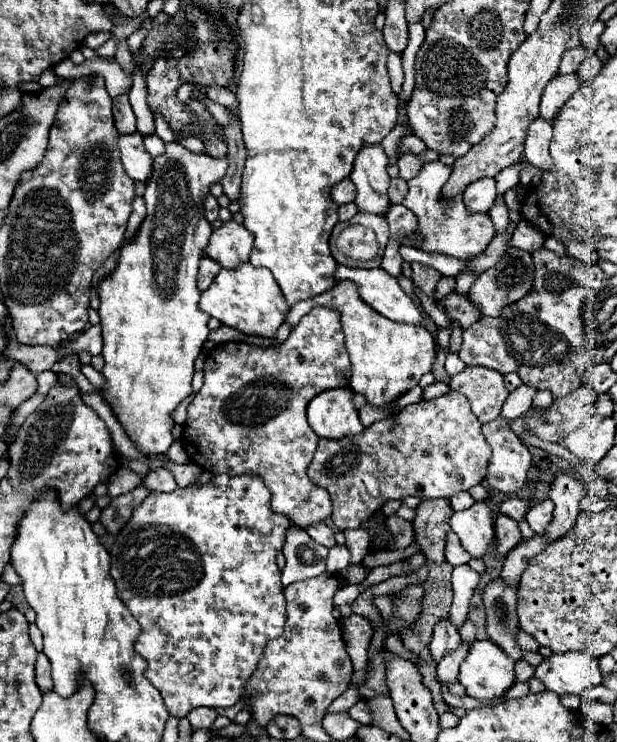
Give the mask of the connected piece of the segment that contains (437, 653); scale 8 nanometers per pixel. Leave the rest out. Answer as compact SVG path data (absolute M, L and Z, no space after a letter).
M449 618L437 622L435 630L433 630L433 638L429 642L429 652L435 660L441 660L445 652L455 650L461 644L461 636L459 630L453 626L453 622Z

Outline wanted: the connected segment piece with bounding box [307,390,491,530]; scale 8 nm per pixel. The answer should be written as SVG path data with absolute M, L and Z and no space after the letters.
M449 390L445 396L427 400L427 410L421 404L411 404L399 410L393 418L385 418L365 428L359 436L341 440L319 440L317 452L309 464L309 478L313 484L325 488L333 502L331 520L341 530L357 528L371 514L379 512L387 500L401 500L405 496L451 498L461 490L477 486L485 478L491 448L481 434L481 424L469 408L469 400L459 392Z

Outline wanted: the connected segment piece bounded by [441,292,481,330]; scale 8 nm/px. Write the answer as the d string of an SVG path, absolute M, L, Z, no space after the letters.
M451 292L449 296L443 298L443 308L447 312L447 318L451 322L457 322L463 330L467 330L469 326L473 326L477 322L477 318L481 316L479 310L471 304L469 306L469 298L467 296L459 296L455 292Z

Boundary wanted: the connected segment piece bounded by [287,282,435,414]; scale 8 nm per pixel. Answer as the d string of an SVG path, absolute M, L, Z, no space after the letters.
M339 282L329 292L309 298L305 302L297 302L291 308L287 322L297 326L299 320L315 306L329 306L341 312L341 324L345 332L345 344L351 360L351 390L359 392L367 398L367 404L377 408L387 408L393 414L393 404L405 392L419 384L419 378L431 372L435 360L435 340L433 336L419 324L397 324L375 312L367 306L357 292L353 282Z

